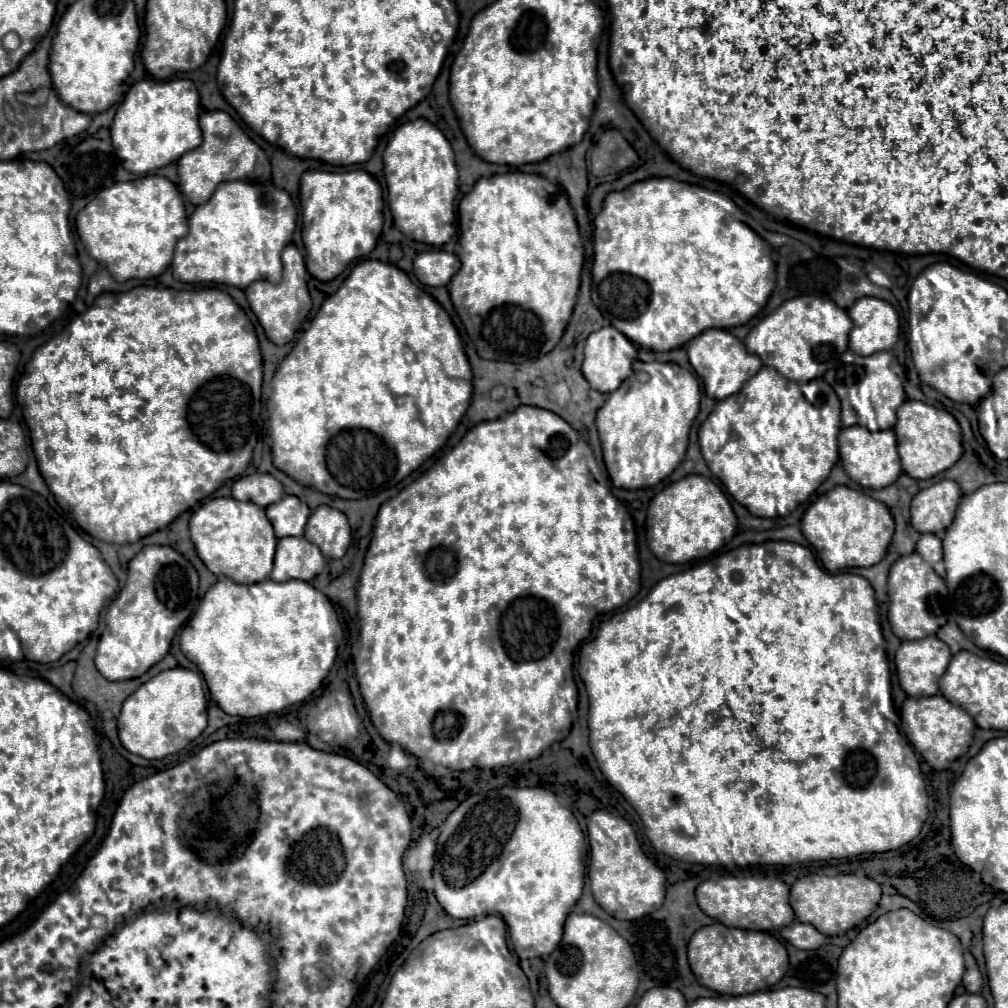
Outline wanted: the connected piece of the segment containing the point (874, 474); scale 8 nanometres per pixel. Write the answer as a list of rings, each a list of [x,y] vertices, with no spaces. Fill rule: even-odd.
[[[859,425],[843,427],[839,433],[839,455],[841,455],[841,465],[843,465],[845,473],[861,487],[883,489],[883,487],[891,485],[901,475],[893,429],[871,433]]]

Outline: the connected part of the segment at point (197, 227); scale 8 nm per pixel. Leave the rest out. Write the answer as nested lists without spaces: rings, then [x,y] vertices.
[[[225,181],[189,219],[189,235],[179,239],[173,277],[183,283],[219,283],[245,289],[251,281],[281,281],[281,251],[295,231],[297,209],[291,197],[273,183]]]

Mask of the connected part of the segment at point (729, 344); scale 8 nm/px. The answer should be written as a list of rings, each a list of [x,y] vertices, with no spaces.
[[[725,329],[703,331],[699,337],[695,337],[693,341],[687,343],[687,353],[689,353],[689,361],[695,369],[695,373],[703,381],[707,397],[711,397],[711,399],[725,399],[731,393],[737,393],[743,387],[743,383],[761,369],[759,357],[747,353],[745,345]]]

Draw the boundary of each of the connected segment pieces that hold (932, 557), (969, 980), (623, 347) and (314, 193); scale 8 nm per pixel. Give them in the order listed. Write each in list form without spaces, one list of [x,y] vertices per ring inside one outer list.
[[[922,534],[921,539],[917,541],[917,549],[915,549],[925,561],[929,561],[934,571],[941,577],[946,577],[946,568],[943,561],[943,540],[935,534]]]
[[[967,951],[965,953],[965,975],[963,975],[963,987],[969,991],[969,993],[979,993],[981,985],[983,985],[983,977],[979,973],[979,967],[973,959],[973,955]]]
[[[603,327],[587,337],[581,371],[593,389],[601,393],[611,393],[631,375],[631,365],[635,359],[637,359],[637,347],[627,337],[623,337],[623,333],[617,331],[615,327]]]
[[[305,171],[301,175],[301,233],[305,246],[305,265],[307,271],[319,281],[331,281],[345,271],[345,267],[359,257],[369,255],[375,249],[375,243],[383,228],[384,199],[378,181],[367,171],[343,171],[343,173],[329,173],[329,171]]]

